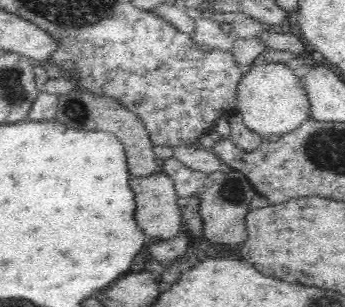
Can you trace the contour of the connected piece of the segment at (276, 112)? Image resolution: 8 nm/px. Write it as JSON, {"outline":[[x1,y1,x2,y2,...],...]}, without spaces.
{"outline":[[261,62,254,65,243,75,237,87,236,108,242,114,244,124,265,138,272,134,281,136,296,129,310,118,310,107,302,80,286,63]]}

